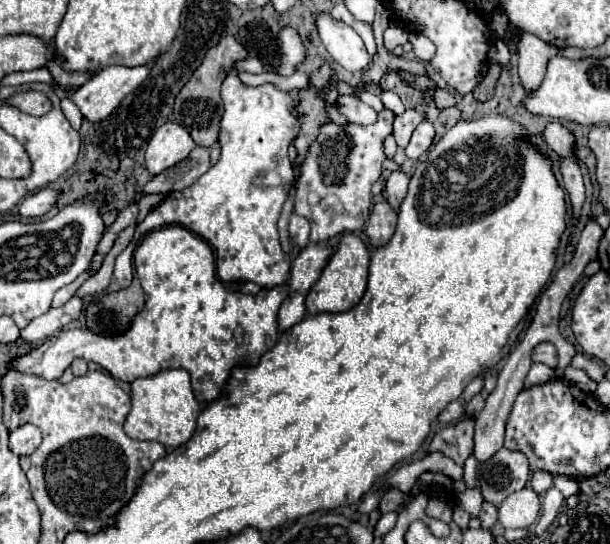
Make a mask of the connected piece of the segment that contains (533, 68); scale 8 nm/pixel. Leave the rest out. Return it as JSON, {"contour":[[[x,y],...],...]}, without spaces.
{"contour":[[[522,34],[518,42],[518,74],[528,94],[542,84],[542,78],[546,74],[546,62],[556,54],[558,48],[550,46],[548,42],[532,34]]]}

